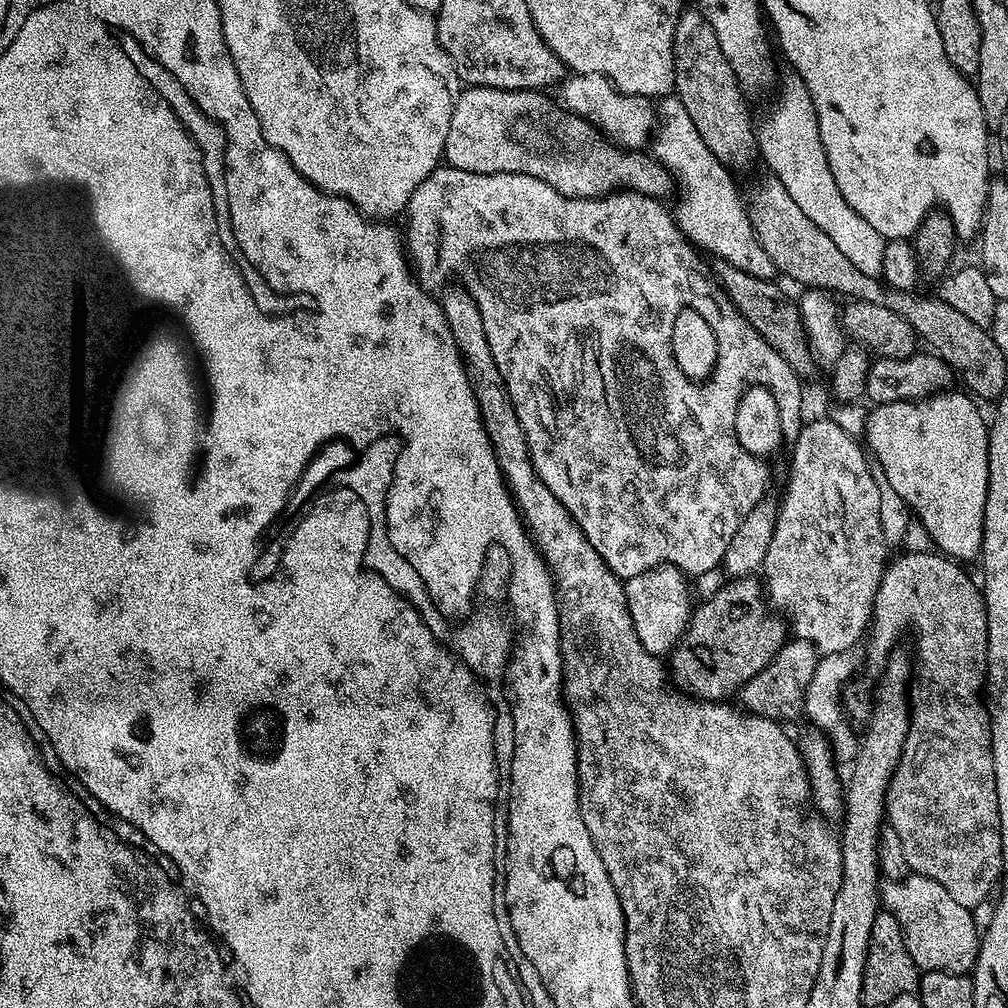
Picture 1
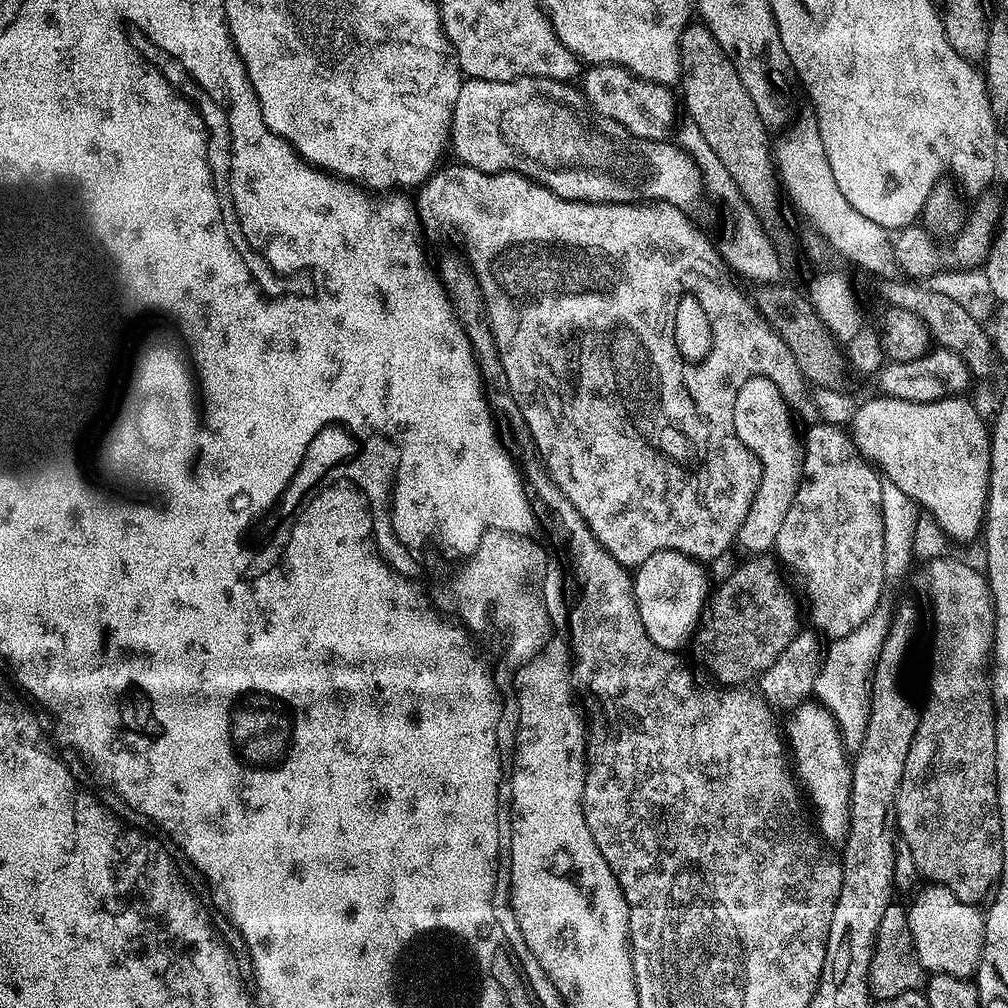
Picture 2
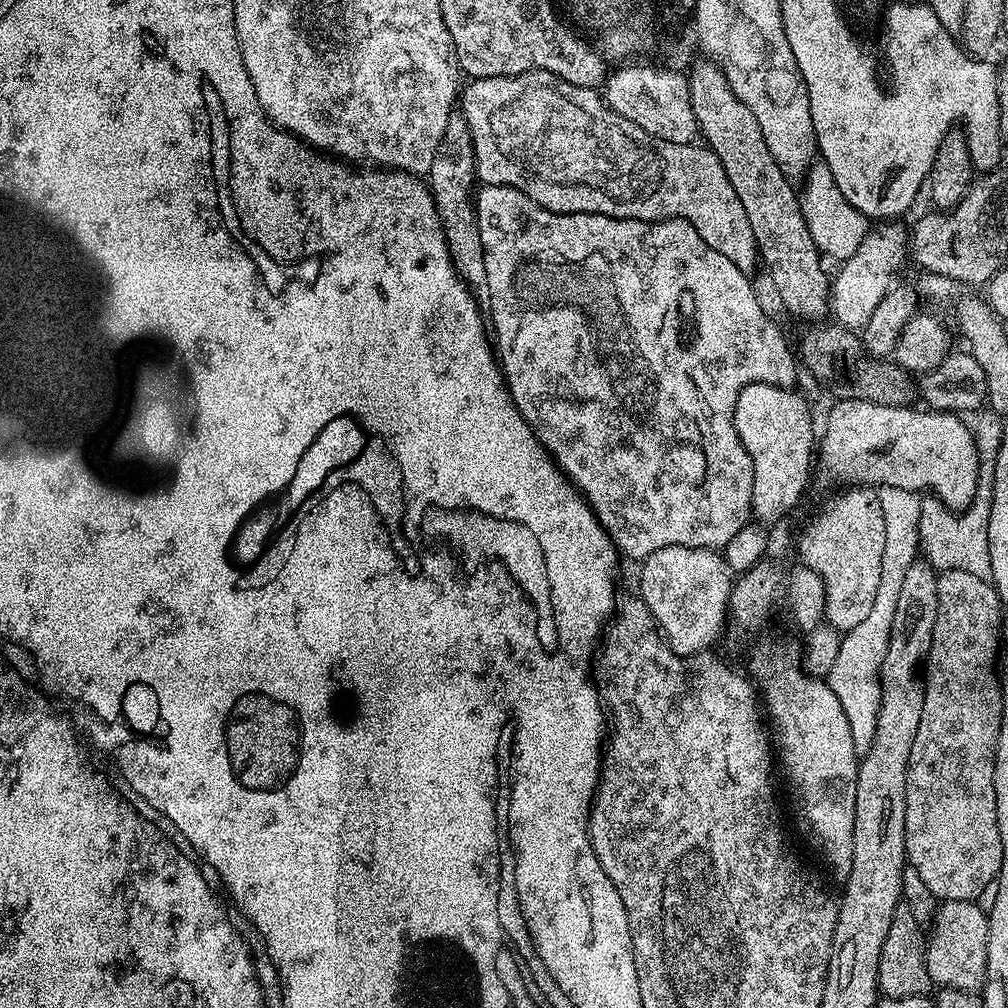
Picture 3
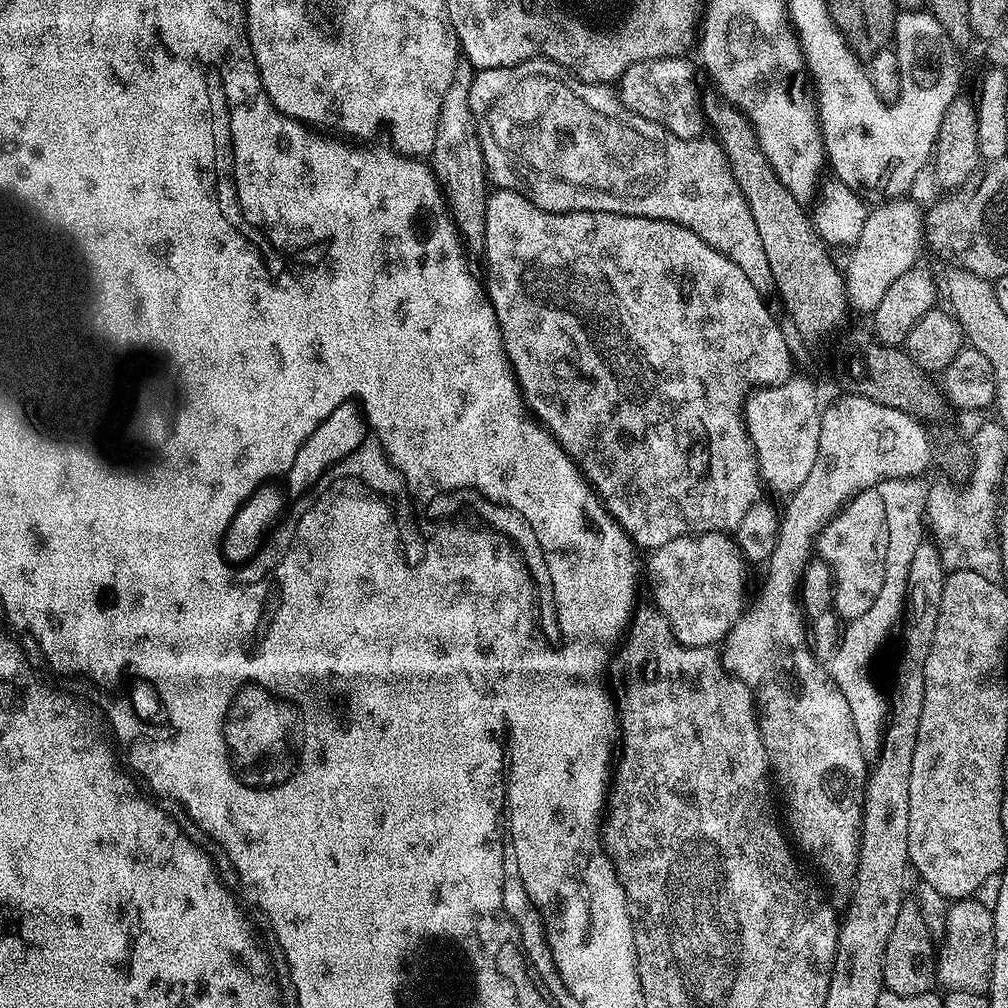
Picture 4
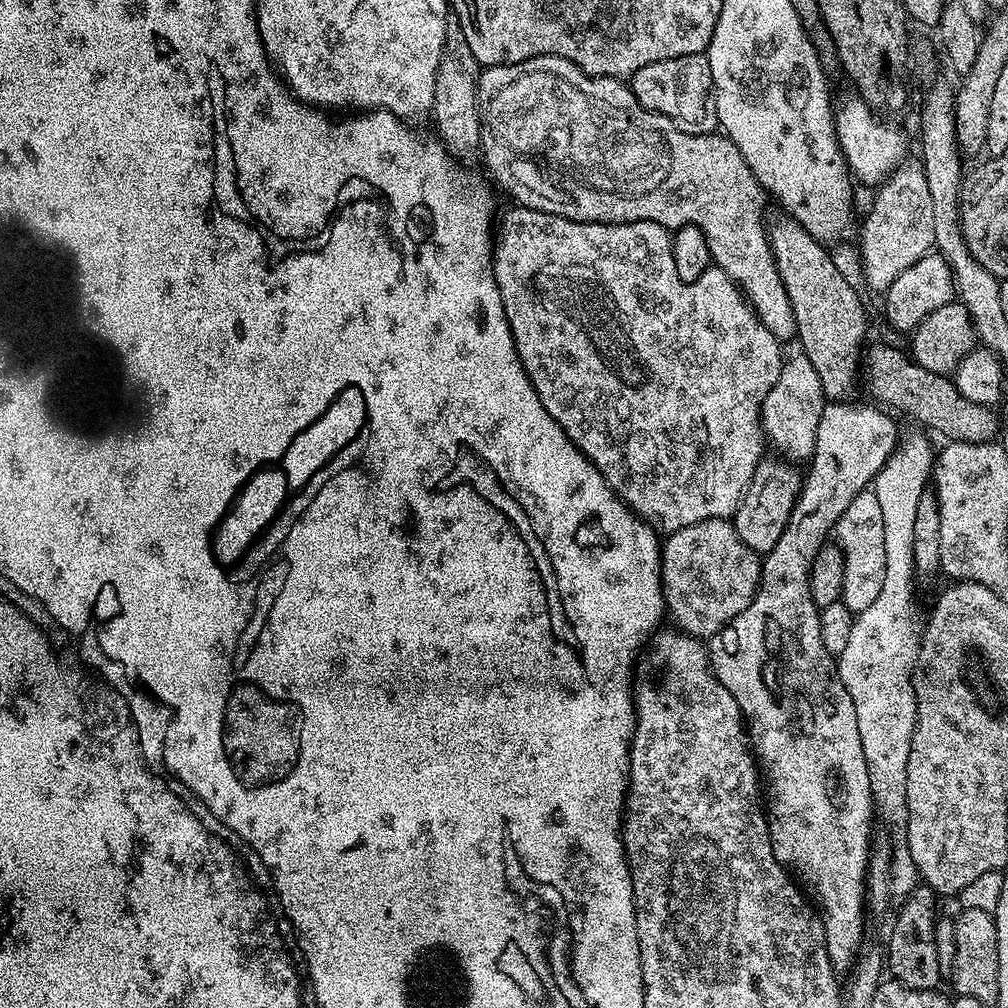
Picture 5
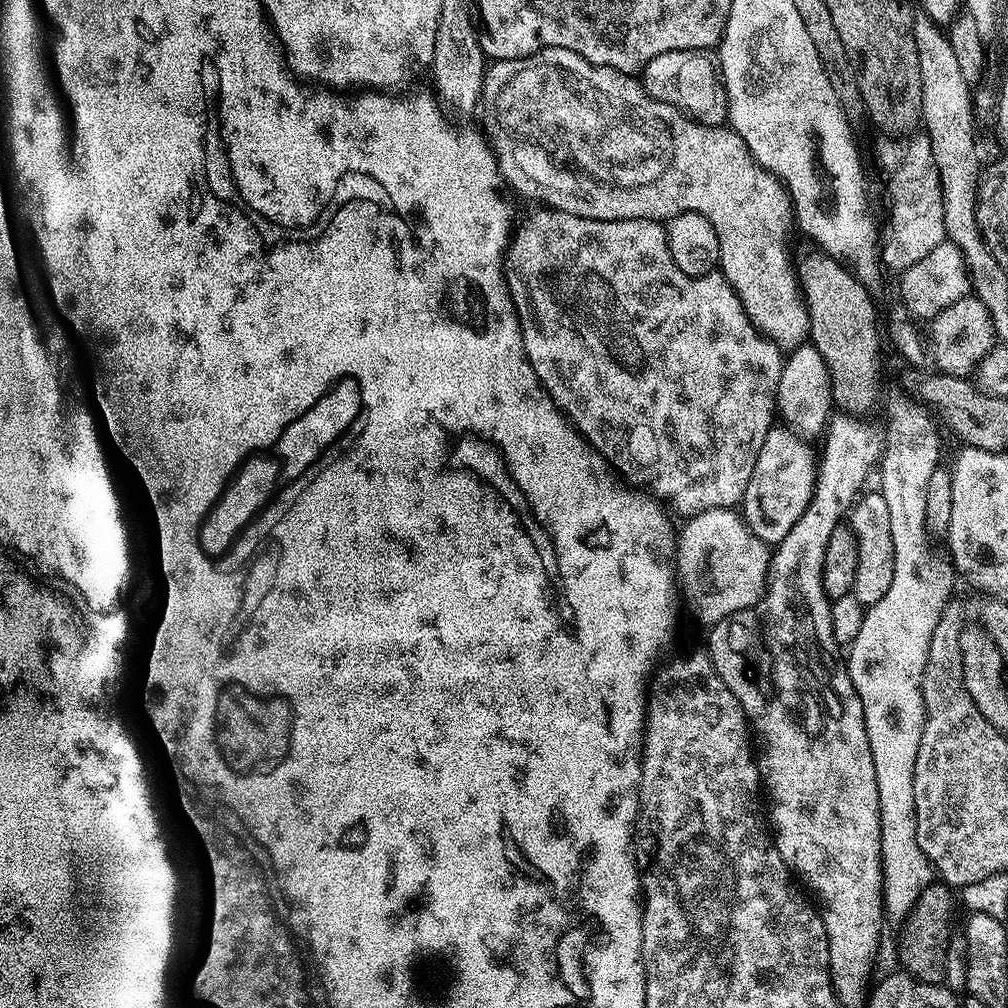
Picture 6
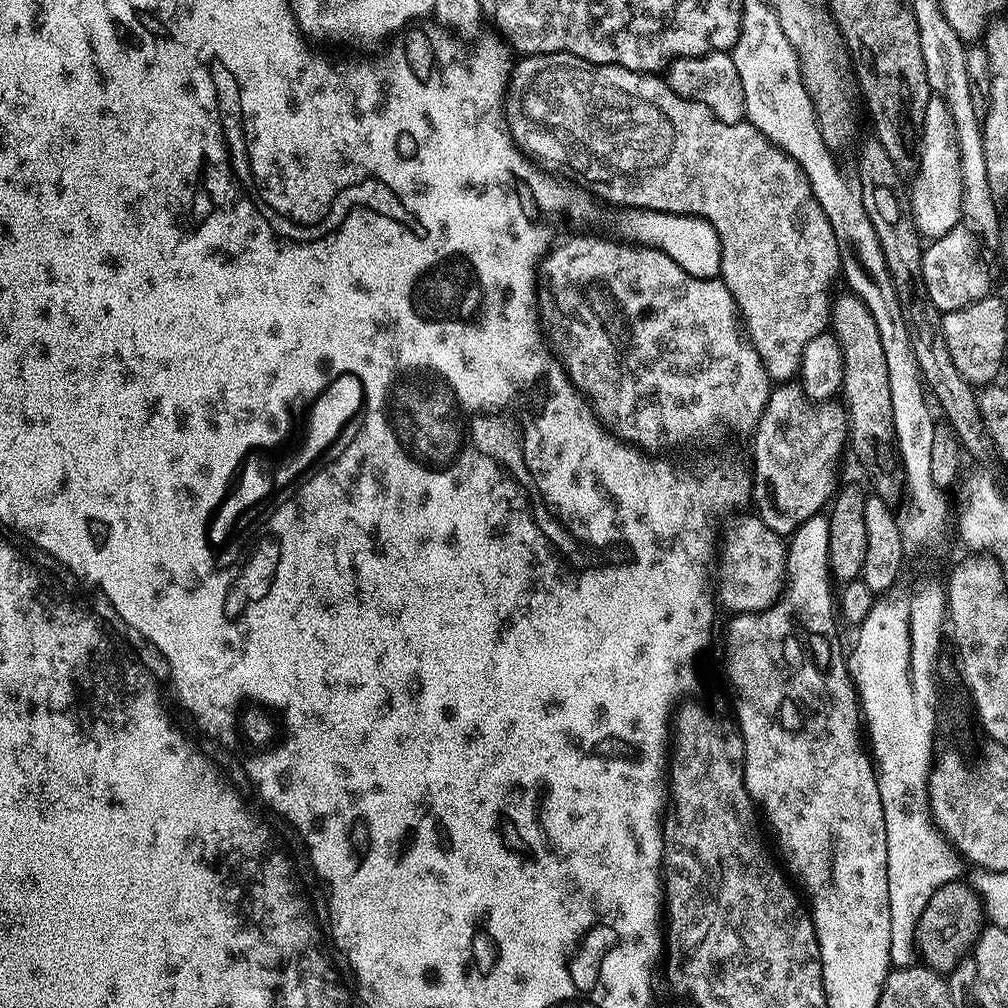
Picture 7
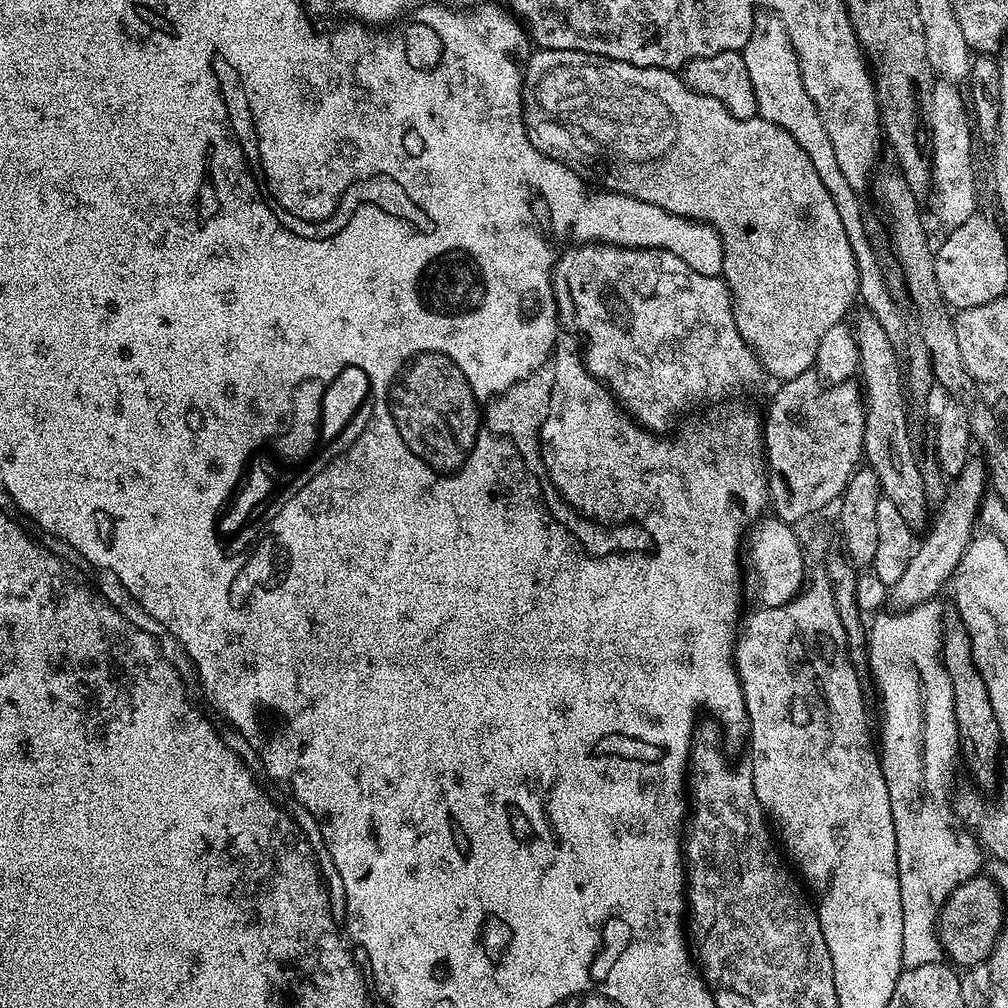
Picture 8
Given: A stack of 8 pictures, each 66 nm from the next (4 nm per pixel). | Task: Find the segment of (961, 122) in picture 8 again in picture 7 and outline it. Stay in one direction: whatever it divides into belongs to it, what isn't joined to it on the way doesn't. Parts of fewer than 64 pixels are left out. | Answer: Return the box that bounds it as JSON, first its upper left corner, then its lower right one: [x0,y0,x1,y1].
[906,96,962,241]

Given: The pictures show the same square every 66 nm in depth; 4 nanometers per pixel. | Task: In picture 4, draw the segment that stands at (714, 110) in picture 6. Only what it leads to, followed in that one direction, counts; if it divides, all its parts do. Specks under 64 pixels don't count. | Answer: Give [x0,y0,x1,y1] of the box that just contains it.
[618,56,706,140]

